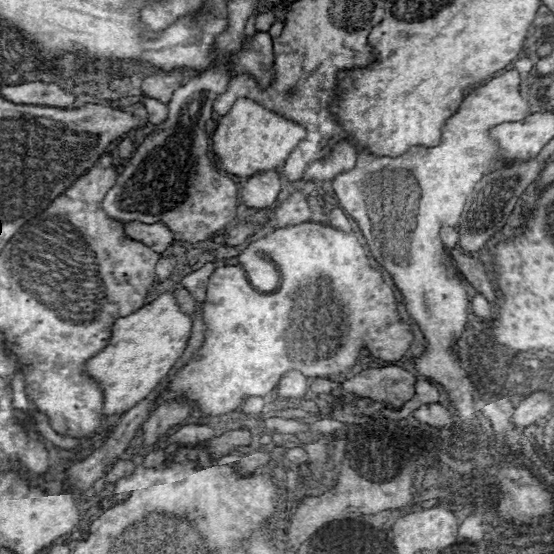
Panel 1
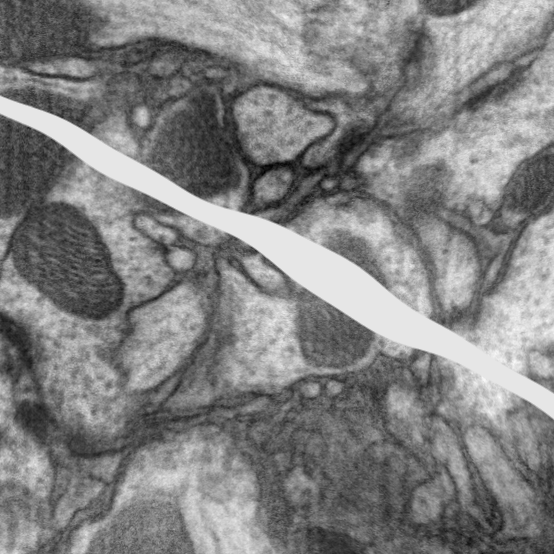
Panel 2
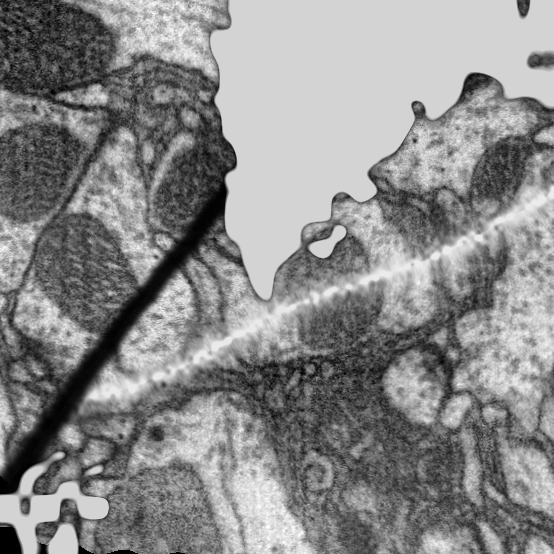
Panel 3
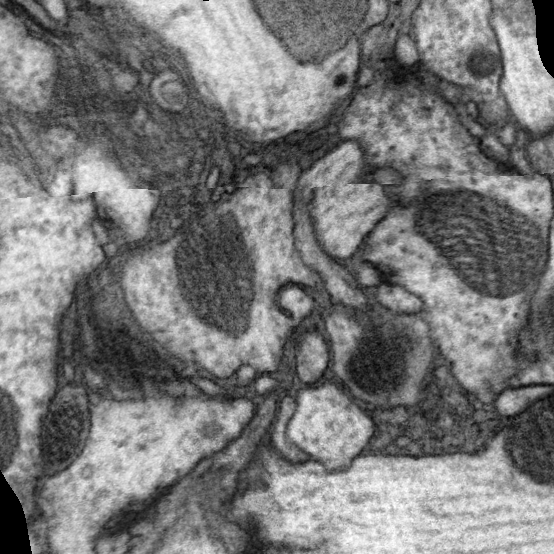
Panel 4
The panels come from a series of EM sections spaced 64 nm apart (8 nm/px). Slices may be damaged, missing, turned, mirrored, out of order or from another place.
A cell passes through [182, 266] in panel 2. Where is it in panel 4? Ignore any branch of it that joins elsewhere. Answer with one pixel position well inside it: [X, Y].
[370, 275]

